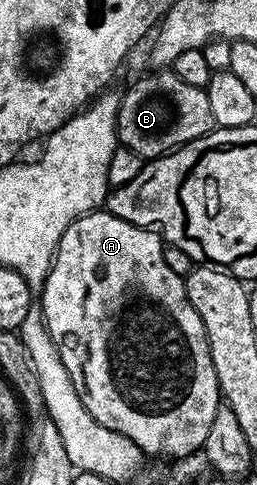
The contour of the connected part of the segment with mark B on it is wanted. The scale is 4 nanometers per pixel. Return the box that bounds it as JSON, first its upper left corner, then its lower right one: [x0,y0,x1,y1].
[116,71,213,159]

